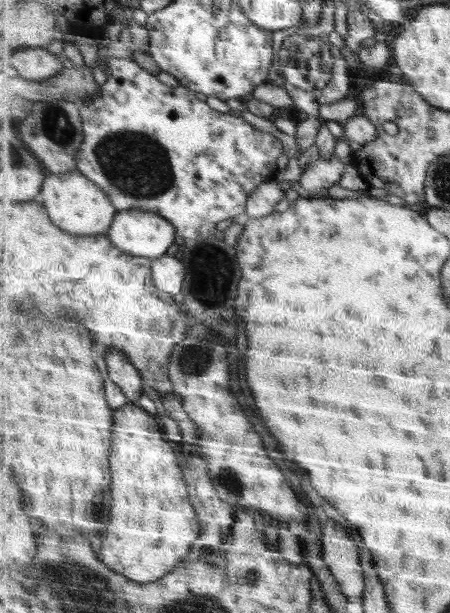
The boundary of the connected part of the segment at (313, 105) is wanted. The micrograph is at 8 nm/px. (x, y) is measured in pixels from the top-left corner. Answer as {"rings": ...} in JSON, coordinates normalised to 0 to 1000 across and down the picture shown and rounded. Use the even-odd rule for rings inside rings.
{"rings":[[[716,26],[702,42],[676,39],[671,44],[640,44],[607,51],[611,54],[611,80],[624,85],[622,100],[611,108],[631,116],[640,134],[627,137],[653,165],[653,176],[673,179],[682,194],[660,207],[658,233],[664,253],[684,240],[704,235],[704,222],[718,207],[709,197],[711,178],[720,171],[767,163],[780,148],[780,122],[776,106],[749,73],[731,70],[731,54],[744,47],[742,26]]]}

